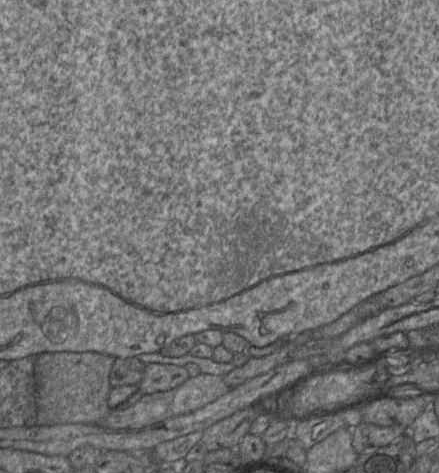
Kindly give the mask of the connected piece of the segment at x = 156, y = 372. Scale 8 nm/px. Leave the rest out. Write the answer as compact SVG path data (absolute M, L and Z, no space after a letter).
M145 364L143 377L138 384L144 395L172 390L190 378L183 366L174 364Z

